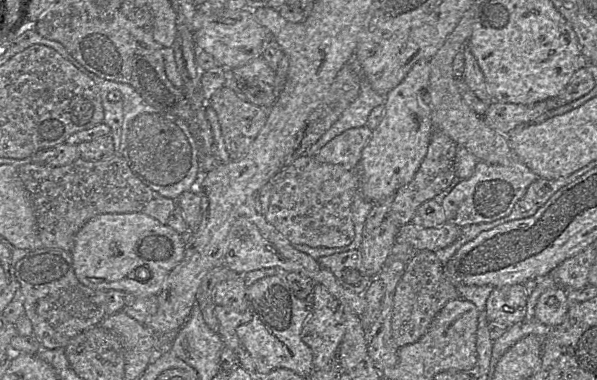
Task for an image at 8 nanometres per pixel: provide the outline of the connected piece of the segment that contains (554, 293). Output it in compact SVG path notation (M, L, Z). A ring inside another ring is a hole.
M563 287L547 289L537 302L535 319L555 328L566 319L568 307L567 291Z

